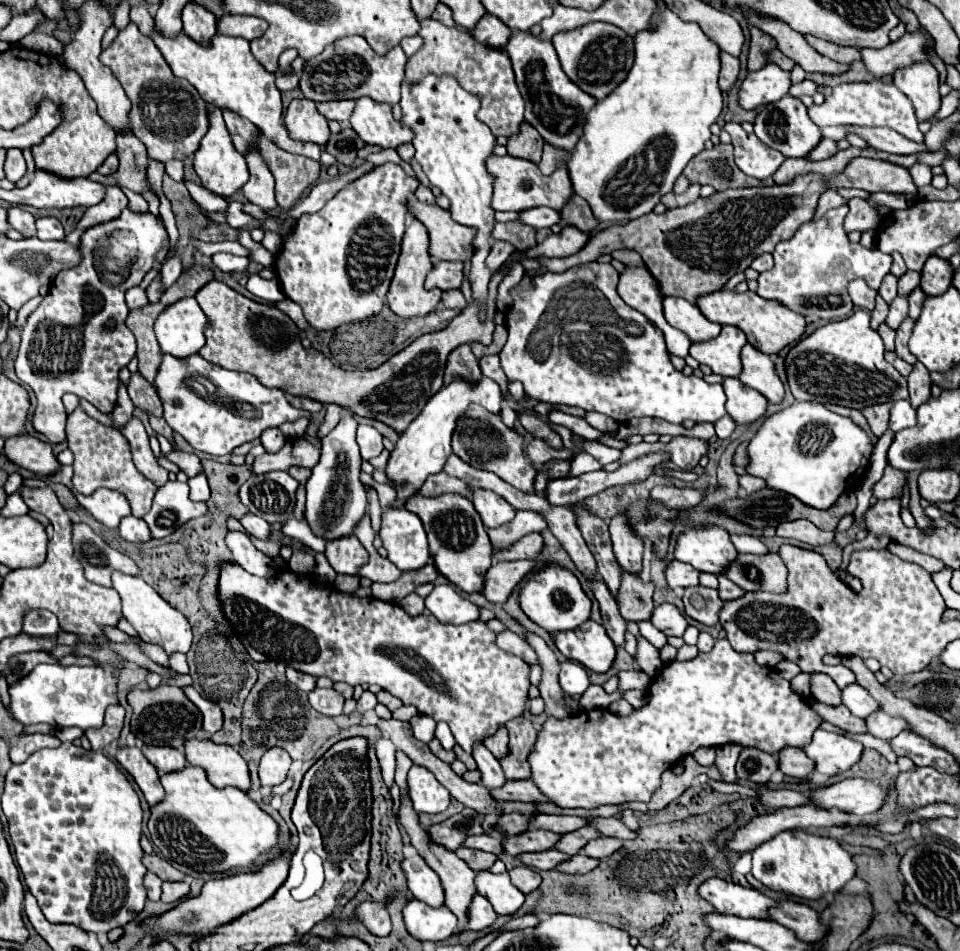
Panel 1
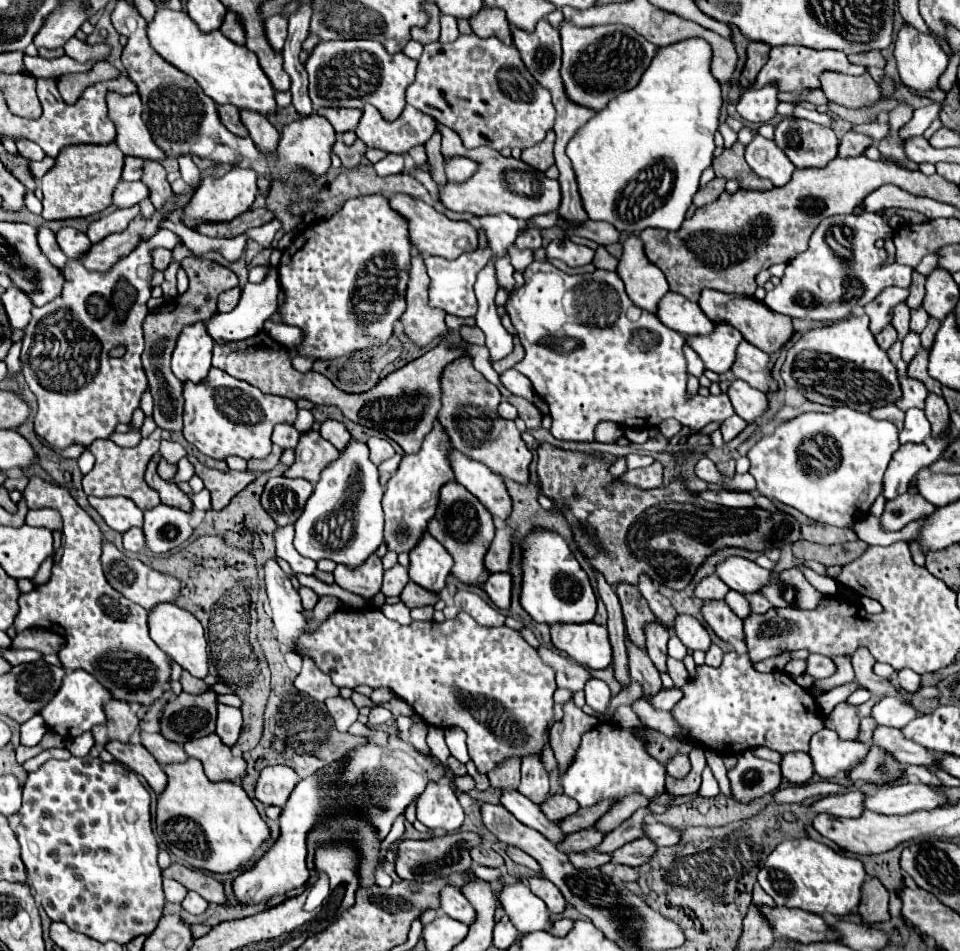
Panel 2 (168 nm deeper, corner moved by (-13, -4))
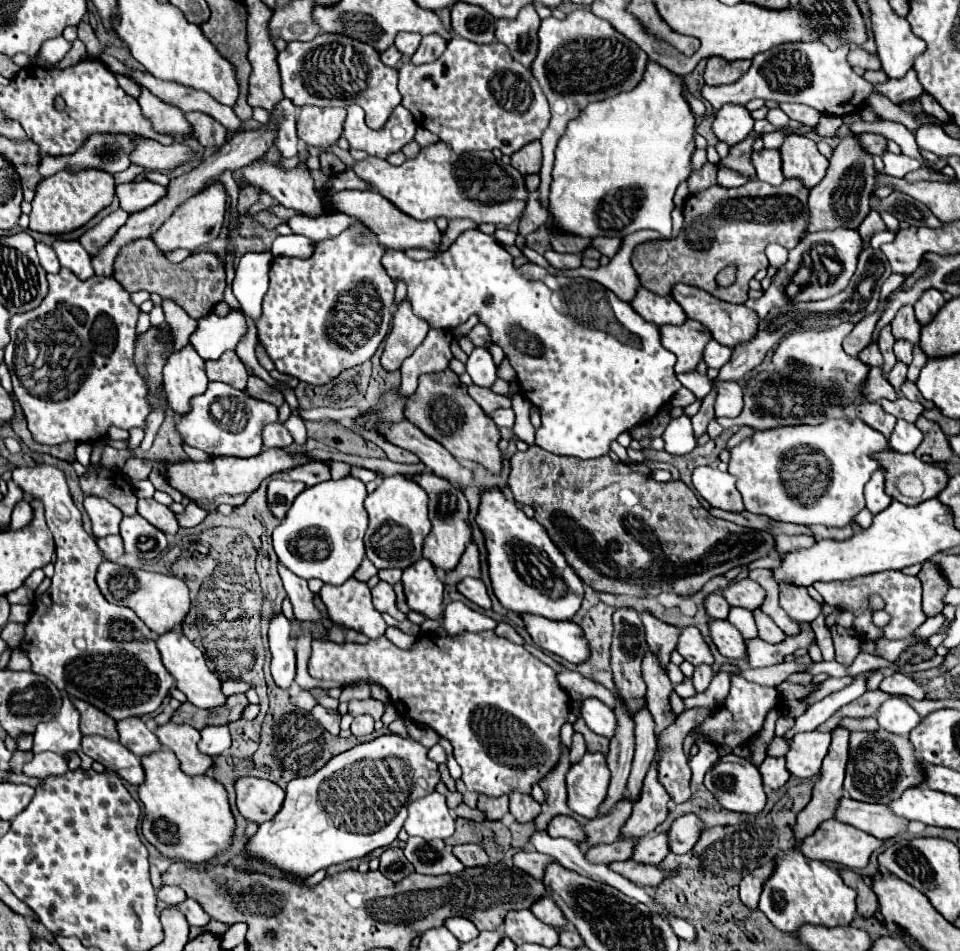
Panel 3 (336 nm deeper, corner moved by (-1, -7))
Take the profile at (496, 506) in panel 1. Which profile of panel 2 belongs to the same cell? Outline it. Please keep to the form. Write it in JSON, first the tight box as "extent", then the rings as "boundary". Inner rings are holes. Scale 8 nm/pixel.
{"extent":[449,450,511,520],"boundary":[[[459,450],[449,452],[449,462],[455,480],[463,484],[479,502],[499,520],[507,520],[511,514],[511,498],[507,494],[505,482],[499,474],[491,472],[485,464],[463,456]]]}

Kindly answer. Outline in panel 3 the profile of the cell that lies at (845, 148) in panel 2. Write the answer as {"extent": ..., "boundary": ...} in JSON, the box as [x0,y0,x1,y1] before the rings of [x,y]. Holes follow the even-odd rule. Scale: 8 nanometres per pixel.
{"extent":[853,133,887,155],"boundary":[[[861,133],[861,135],[853,135],[861,149],[871,153],[871,155],[883,155],[887,151],[887,139],[883,135],[875,135],[875,133]]]}

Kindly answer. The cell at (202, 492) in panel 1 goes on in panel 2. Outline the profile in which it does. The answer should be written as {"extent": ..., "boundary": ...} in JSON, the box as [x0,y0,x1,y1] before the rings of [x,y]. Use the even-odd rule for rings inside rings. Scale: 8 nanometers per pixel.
{"extent":[191,490,211,510],"boundary":[[[201,490],[199,494],[193,494],[191,500],[193,500],[193,506],[197,510],[209,510],[211,508],[211,498],[209,498],[209,492],[207,490]]]}

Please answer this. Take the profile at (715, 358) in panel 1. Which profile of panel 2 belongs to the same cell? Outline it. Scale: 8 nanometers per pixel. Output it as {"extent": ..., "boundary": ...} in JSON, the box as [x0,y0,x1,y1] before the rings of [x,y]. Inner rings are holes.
{"extent":[685,324,743,374],"boundary":[[[715,324],[715,330],[707,336],[685,336],[685,342],[699,354],[707,370],[717,374],[729,372],[737,344],[743,342],[743,336],[729,324]]]}

